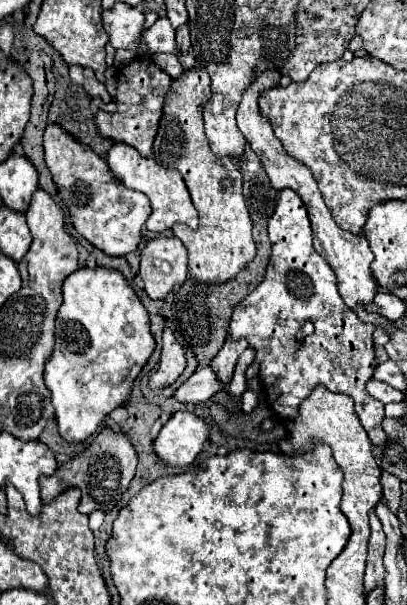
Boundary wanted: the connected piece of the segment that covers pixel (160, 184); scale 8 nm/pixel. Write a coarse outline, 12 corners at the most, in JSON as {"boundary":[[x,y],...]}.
{"boundary":[[116,143],[108,167],[146,193],[146,229],[198,227],[198,211],[178,171]]}

